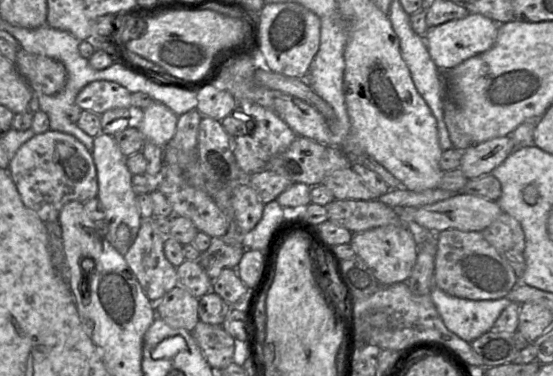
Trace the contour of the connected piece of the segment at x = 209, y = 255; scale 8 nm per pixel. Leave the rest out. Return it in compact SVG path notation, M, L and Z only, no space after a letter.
M229 236L212 237L210 247L200 254L198 262L213 280L224 269L236 269L245 250L242 242Z

